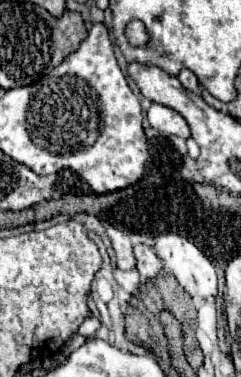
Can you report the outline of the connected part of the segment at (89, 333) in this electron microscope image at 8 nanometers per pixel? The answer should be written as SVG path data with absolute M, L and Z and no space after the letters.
M89 317L89 319L85 319L83 325L79 327L79 335L83 335L83 337L93 337L99 327L101 327L99 319L97 319L97 317Z

